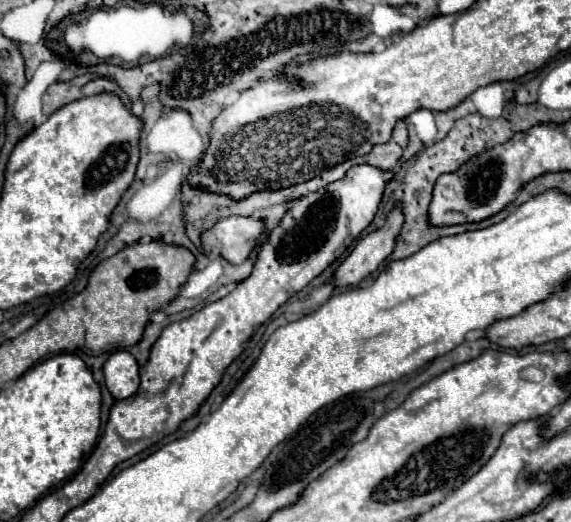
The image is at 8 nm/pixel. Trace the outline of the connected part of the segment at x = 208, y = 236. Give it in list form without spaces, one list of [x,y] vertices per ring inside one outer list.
[[[226,217],[214,227],[200,233],[204,253],[212,253],[218,247],[218,255],[228,263],[242,263],[256,247],[262,233],[262,221],[250,217]]]

